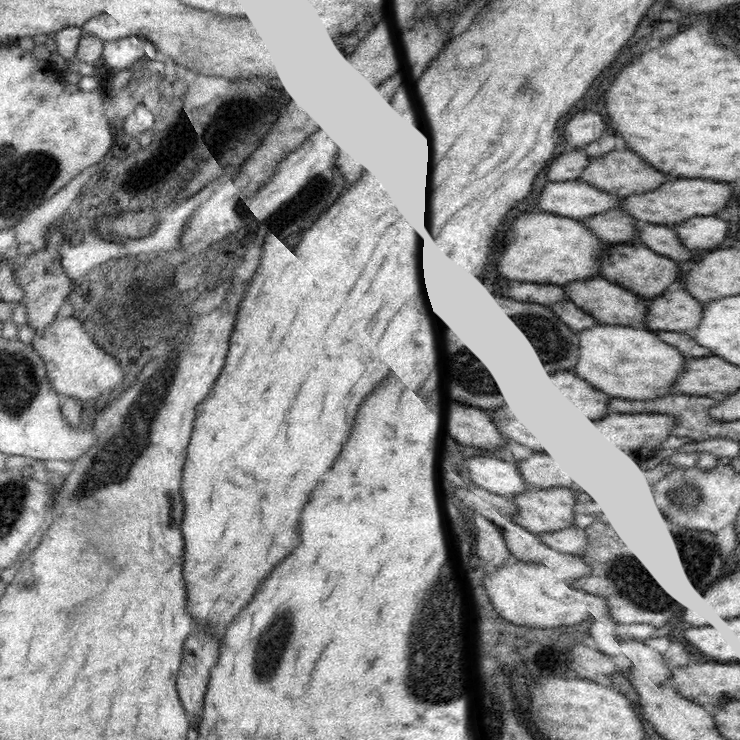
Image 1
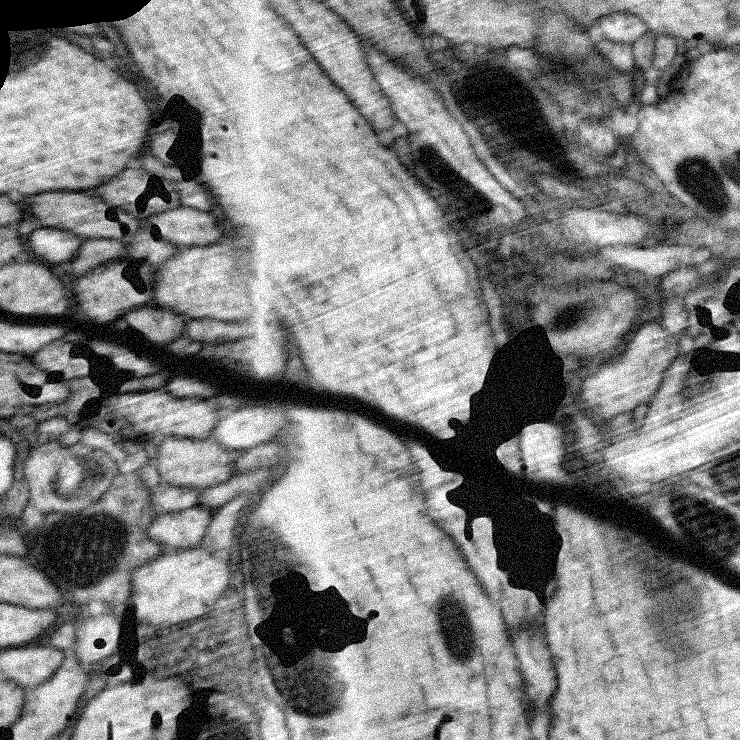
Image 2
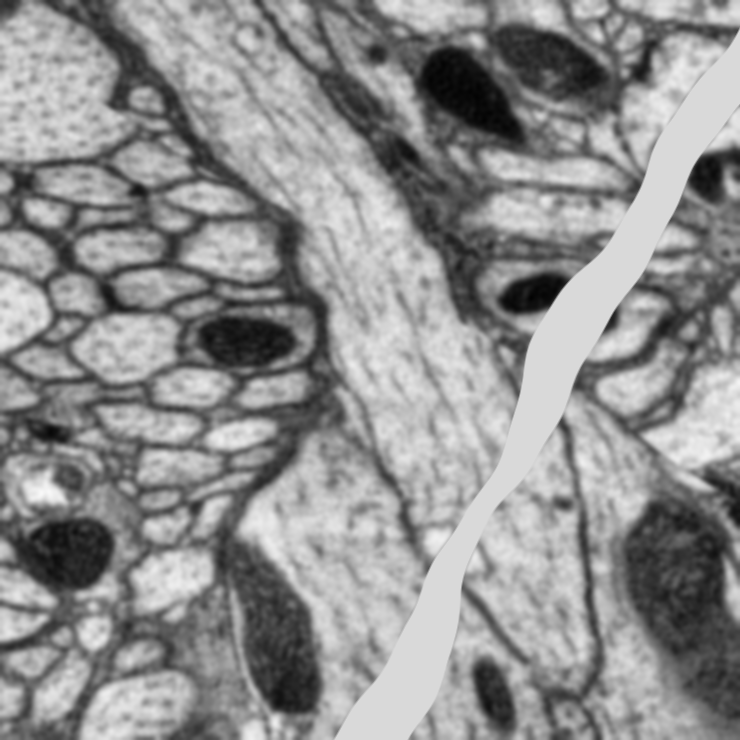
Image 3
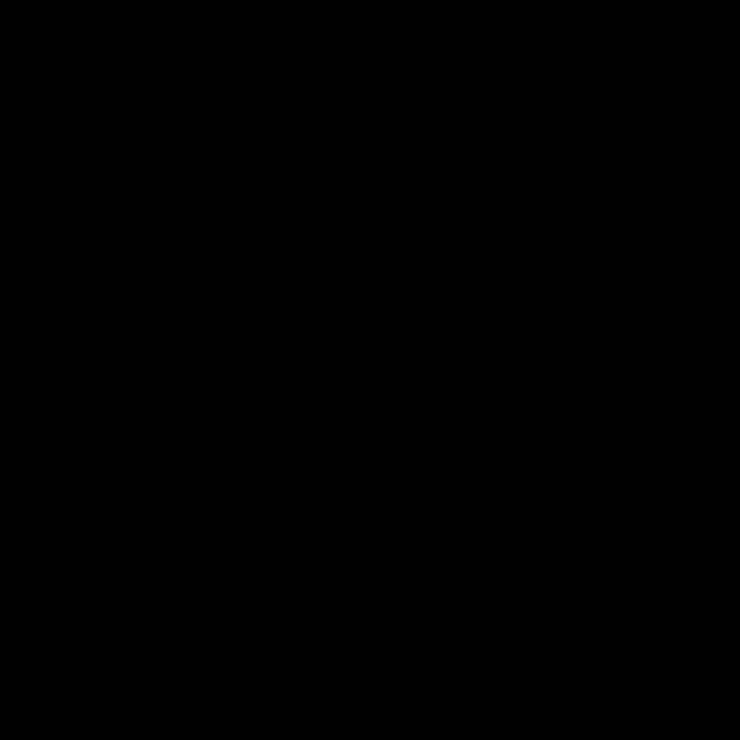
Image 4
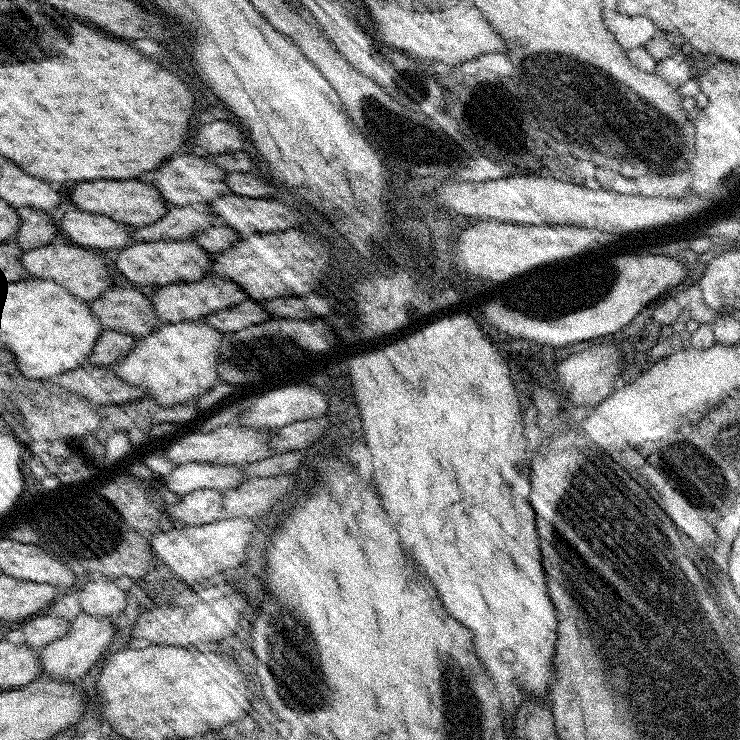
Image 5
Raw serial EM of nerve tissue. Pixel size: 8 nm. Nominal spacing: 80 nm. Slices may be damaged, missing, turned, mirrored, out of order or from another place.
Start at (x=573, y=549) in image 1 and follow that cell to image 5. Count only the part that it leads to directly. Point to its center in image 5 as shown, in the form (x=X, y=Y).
(x=191, y=477)

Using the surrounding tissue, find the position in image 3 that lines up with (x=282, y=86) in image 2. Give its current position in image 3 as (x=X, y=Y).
(x=256, y=67)

